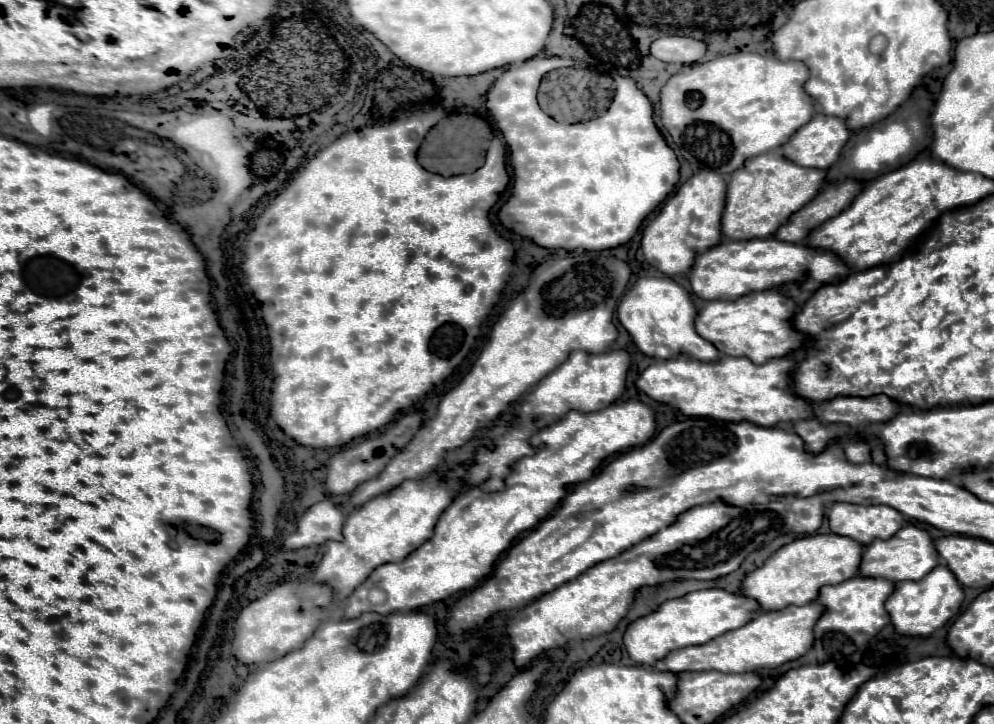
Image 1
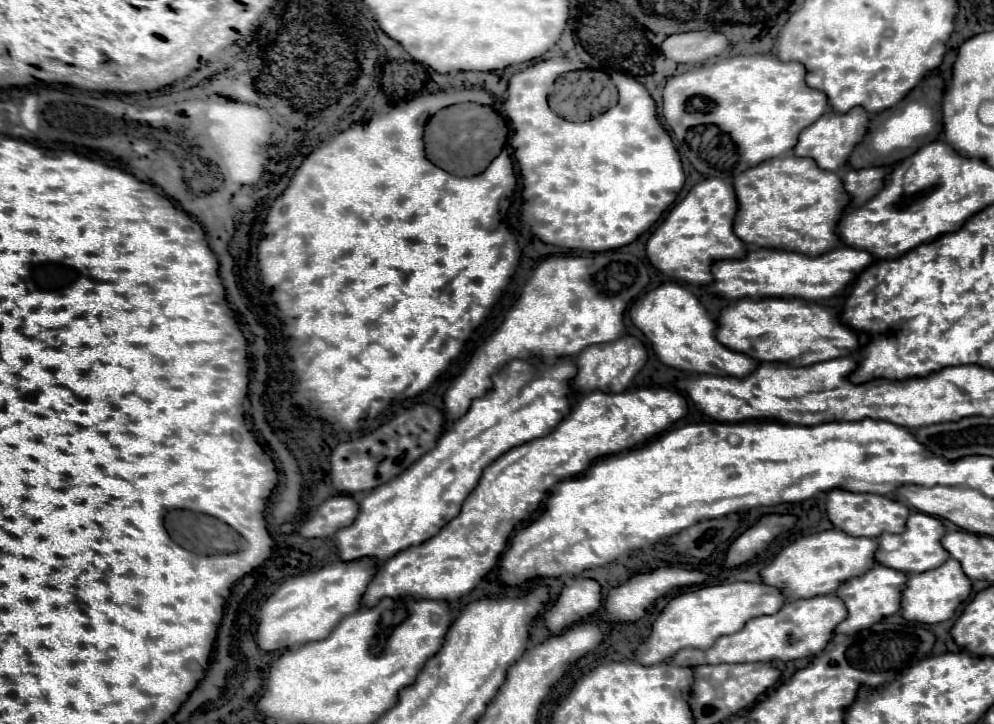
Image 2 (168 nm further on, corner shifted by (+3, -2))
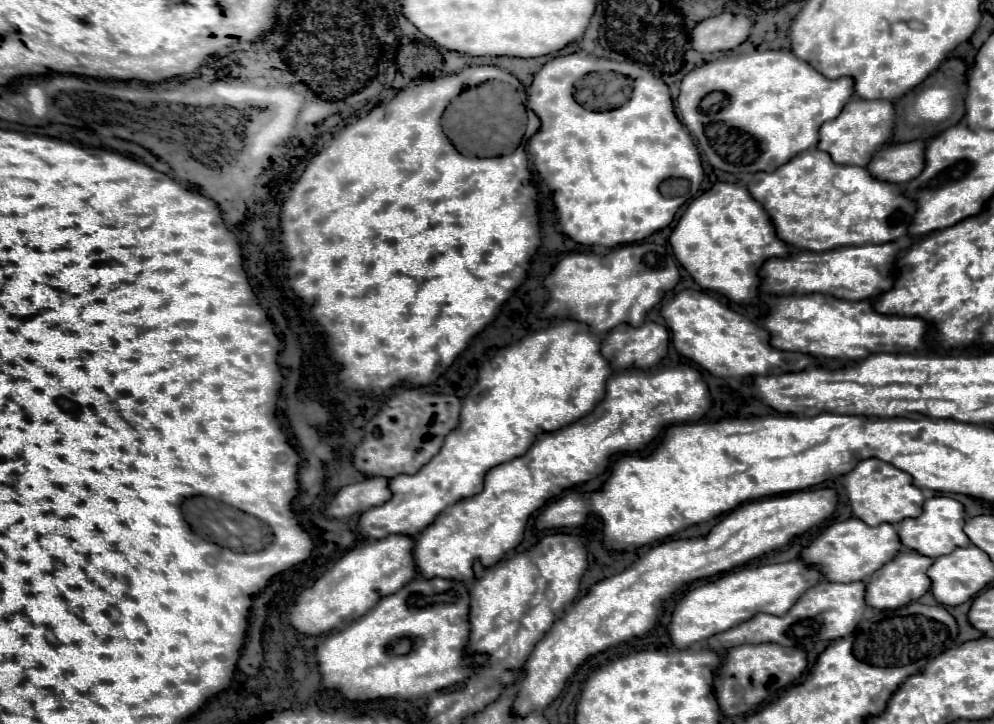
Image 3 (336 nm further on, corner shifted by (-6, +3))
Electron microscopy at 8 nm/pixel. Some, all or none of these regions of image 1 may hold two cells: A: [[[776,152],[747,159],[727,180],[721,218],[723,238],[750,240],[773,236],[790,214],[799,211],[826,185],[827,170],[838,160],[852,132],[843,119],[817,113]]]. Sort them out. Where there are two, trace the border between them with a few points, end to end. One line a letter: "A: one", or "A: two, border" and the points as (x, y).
A: two, border (778, 150), (786, 158), (798, 165), (820, 168), (825, 171)

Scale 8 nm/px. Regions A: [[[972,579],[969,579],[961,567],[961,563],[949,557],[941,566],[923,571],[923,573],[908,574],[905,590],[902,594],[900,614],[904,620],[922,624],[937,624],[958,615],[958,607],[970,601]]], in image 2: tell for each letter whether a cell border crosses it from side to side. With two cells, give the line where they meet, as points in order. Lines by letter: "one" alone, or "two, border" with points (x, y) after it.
A: one

